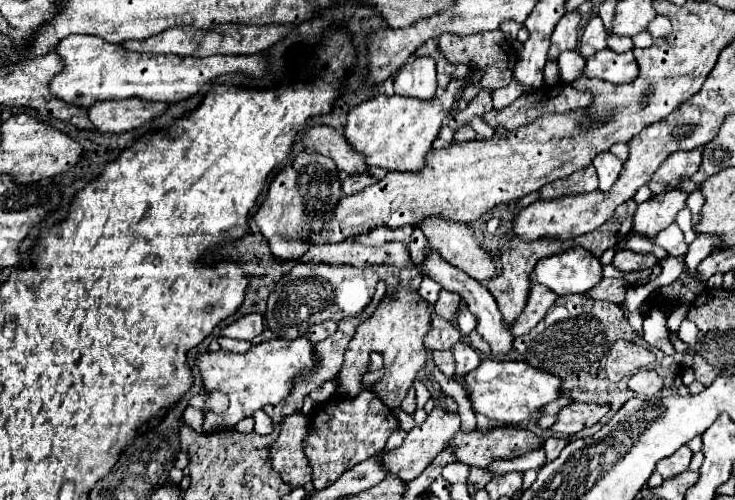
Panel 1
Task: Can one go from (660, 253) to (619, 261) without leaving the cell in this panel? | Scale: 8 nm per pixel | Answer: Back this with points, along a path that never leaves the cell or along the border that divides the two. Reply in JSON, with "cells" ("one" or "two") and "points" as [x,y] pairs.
{"cells":"two","points":[[619,250],[630,249],[631,251],[635,251],[635,253],[653,253],[655,255],[655,258],[658,259],[659,262]]}

